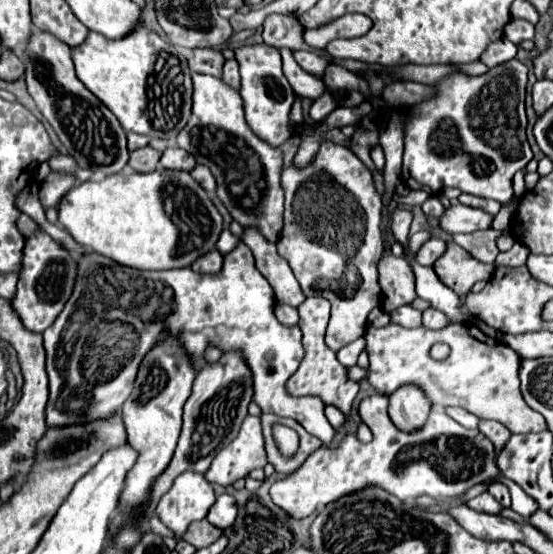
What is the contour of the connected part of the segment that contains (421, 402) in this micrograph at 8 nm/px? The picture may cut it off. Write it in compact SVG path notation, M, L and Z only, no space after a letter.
M417 385L399 387L389 395L389 417L401 431L417 431L425 425L431 409L429 397Z

